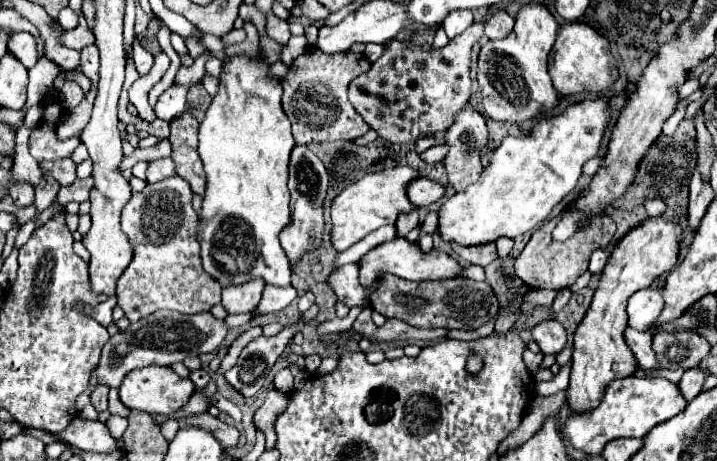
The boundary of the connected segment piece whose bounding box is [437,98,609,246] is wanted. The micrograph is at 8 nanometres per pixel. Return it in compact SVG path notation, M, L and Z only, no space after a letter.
M599 98L599 100L585 100L585 102L581 102L581 104L569 106L561 116L553 116L553 118L545 118L545 120L537 122L535 128L533 128L533 132L527 134L527 136L507 136L507 138L501 142L501 146L493 152L491 164L483 170L481 178L479 178L473 186L467 186L463 192L455 192L455 194L453 194L451 198L447 198L447 202L439 208L439 212L437 212L437 216L439 216L439 220L437 220L437 232L439 232L441 240L443 240L443 242L457 242L457 244L463 244L463 246L477 246L477 244L495 242L495 240L499 240L501 236L505 236L505 238L517 238L517 236L521 236L521 234L525 234L525 232L541 226L543 220L549 216L549 212L577 186L577 180L579 180L579 176L581 176L583 164L597 154L599 144L601 144L603 130L605 130L605 126L607 126L607 120L609 120L609 102L607 102L607 100L601 100L601 98Z

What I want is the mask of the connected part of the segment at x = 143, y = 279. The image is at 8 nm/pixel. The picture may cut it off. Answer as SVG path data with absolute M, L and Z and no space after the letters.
M173 176L157 184L147 184L145 190L133 194L123 208L121 226L133 246L133 260L117 280L117 300L131 322L145 318L159 308L181 314L199 314L221 302L219 282L201 268L197 242L199 218L191 206L191 198L193 192L187 180Z

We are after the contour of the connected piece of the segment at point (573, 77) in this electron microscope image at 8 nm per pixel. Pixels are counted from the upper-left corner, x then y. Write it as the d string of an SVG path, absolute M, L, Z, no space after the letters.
M569 22L559 30L559 36L549 60L549 74L555 90L561 96L573 96L579 92L599 94L613 86L613 82L619 78L619 68L615 64L615 58L611 56L611 48L607 40L601 34L597 34L591 26L583 22Z

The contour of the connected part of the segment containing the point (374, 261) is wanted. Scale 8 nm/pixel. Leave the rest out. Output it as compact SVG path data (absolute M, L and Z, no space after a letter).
M397 238L391 242L383 242L369 250L361 260L359 260L359 282L363 286L369 286L373 280L377 280L383 274L395 274L403 280L441 280L441 278L455 278L459 276L461 266L451 260L445 252L431 250L429 254L423 254L417 244L407 242L405 238Z

